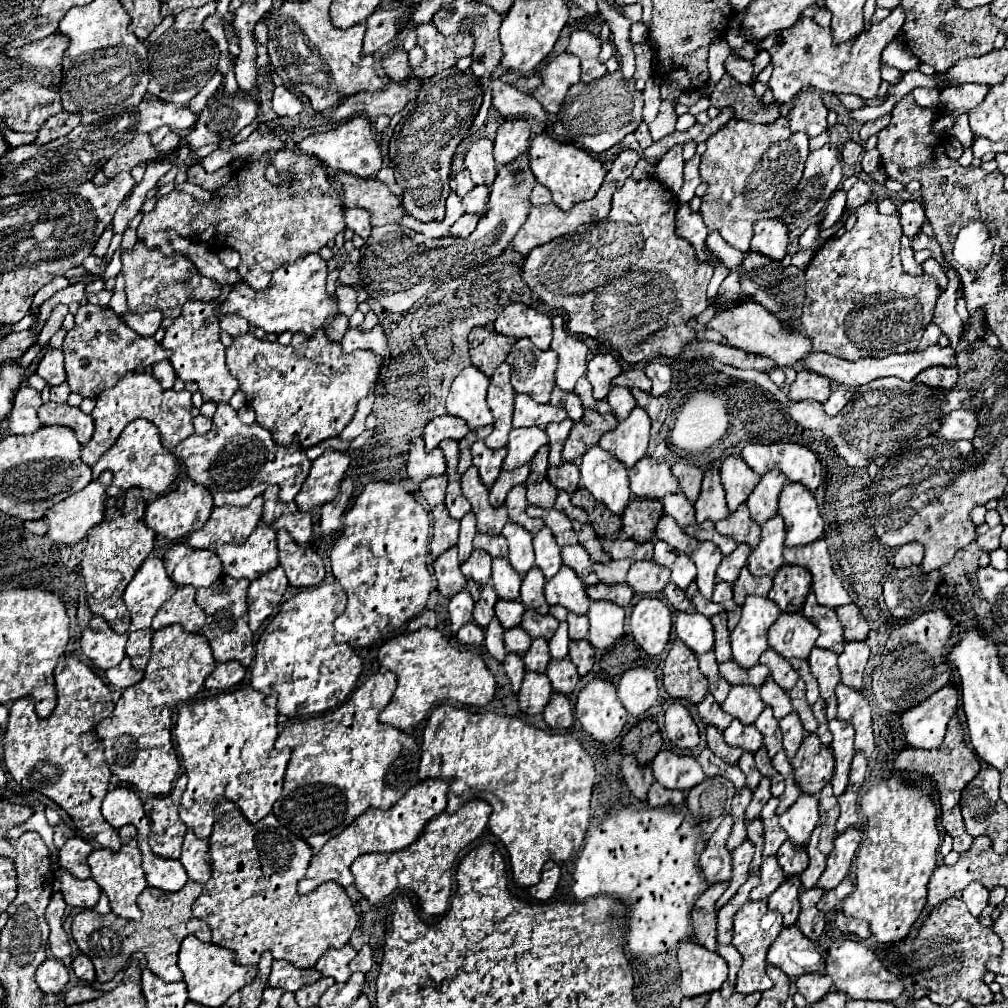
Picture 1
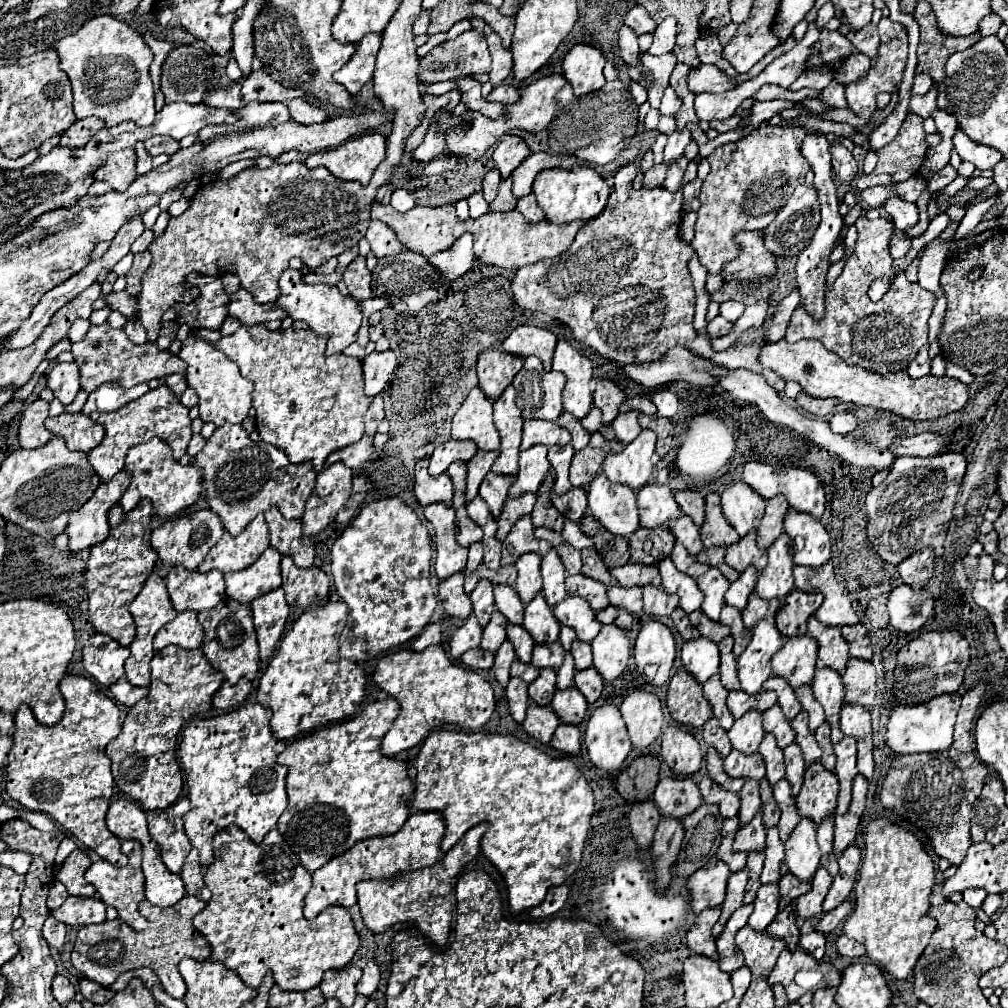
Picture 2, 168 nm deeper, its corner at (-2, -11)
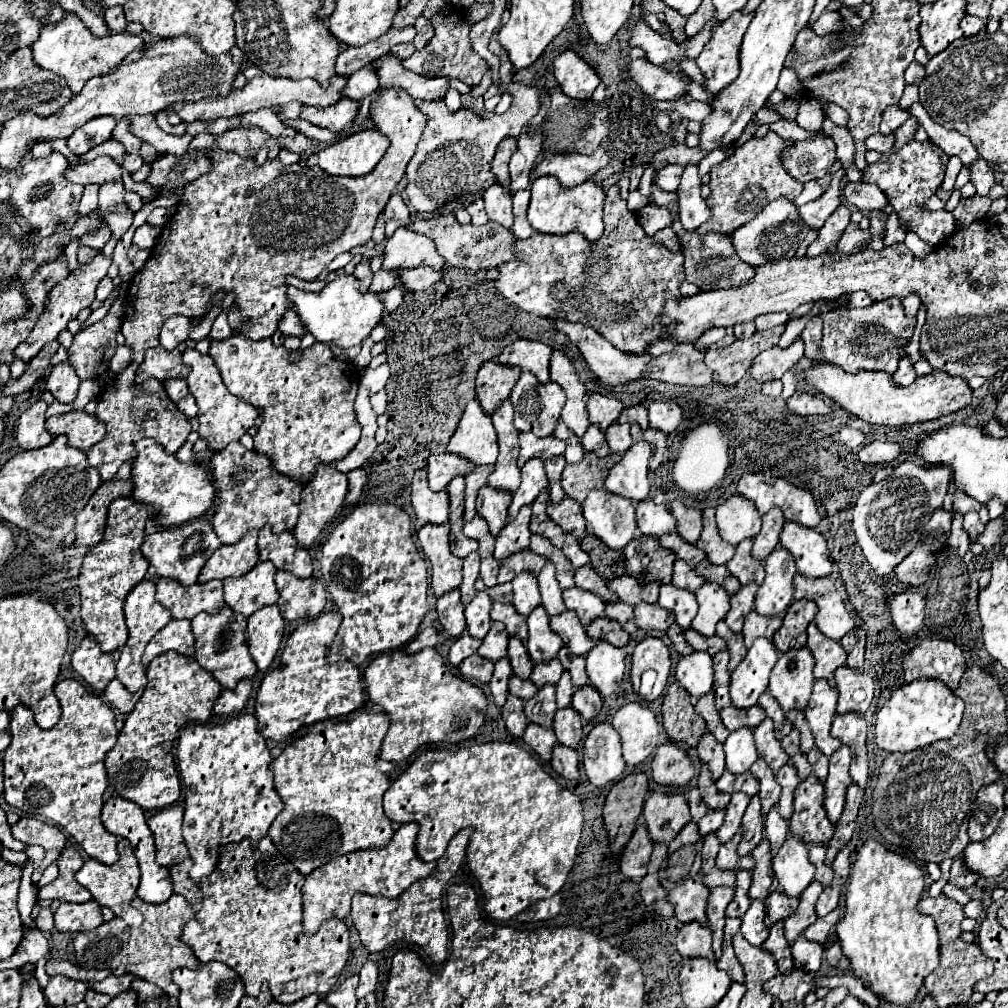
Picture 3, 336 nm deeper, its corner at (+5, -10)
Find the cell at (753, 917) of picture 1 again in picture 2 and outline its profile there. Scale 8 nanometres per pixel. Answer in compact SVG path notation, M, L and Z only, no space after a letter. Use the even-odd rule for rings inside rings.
M750 926L738 930L736 944L752 972L752 982L758 982L758 978L768 978L770 970L776 966L778 954L786 948L786 942L772 938L766 932L756 932Z

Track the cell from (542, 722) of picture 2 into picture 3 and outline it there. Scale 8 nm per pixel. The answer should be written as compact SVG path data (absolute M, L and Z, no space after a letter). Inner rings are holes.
M529 723L525 733L523 733L523 741L527 745L533 747L535 753L541 755L543 761L549 761L551 759L551 749L555 745L555 733L551 727L543 727L543 725L535 725L535 723Z

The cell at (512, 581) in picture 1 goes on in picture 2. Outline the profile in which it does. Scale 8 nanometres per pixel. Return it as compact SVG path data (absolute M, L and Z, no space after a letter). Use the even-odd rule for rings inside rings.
M494 586L494 596L496 596L496 608L502 612L510 624L522 624L524 618L524 606L522 600L518 598L516 590L510 586Z

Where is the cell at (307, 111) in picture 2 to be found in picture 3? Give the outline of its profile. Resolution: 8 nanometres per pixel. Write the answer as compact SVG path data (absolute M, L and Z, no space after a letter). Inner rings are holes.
M343 97L339 103L331 107L303 107L299 117L317 127L325 127L341 133L351 125L351 121L357 115L357 109L359 109L359 103L351 101L349 97Z

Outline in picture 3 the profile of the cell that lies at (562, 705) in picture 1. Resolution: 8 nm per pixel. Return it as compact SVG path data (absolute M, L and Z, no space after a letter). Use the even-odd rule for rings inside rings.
M557 743L553 749L551 765L565 779L579 779L579 757L577 757L575 749L569 749L569 747Z

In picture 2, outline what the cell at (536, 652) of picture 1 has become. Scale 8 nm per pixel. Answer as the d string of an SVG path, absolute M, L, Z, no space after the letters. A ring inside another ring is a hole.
M550 668L540 670L540 676L528 686L528 694L534 704L550 704L554 692L556 692L556 672Z

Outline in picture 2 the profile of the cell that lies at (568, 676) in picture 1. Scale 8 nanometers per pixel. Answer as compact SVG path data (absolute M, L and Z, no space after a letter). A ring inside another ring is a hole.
M576 688L570 690L558 690L554 694L552 700L552 710L558 714L560 722L572 722L572 724L580 724L586 718L586 710L588 710L588 702L582 694L578 694Z

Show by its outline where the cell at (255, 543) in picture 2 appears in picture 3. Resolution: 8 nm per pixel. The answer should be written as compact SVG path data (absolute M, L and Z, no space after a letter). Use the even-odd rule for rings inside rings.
M249 529L239 543L221 545L219 549L215 549L207 563L203 565L197 581L241 577L255 567L257 559L259 559L257 529Z

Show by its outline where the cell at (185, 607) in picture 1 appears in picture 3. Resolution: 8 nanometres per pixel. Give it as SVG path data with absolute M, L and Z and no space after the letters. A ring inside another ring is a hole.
M171 619L145 647L143 665L147 667L151 659L165 651L177 651L181 655L193 655L193 633L187 619Z

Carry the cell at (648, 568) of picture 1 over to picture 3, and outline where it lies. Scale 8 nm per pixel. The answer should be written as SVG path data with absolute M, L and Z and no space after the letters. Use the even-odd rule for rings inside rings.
M639 603L635 605L635 623L637 627L645 629L645 631L667 631L669 625L675 621L675 615L669 609L659 607L657 603Z

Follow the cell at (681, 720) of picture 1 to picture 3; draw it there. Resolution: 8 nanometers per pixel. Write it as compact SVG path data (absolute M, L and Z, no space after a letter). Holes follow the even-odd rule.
M663 743L655 749L651 771L653 779L659 785L673 785L673 787L687 785L695 773L693 761L687 755L687 751L683 751L673 743Z

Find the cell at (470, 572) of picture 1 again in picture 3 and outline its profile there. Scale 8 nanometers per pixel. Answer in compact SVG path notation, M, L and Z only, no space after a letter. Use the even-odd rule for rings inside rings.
M477 591L471 603L465 605L465 617L467 617L467 631L475 639L483 639L487 635L487 629L491 627L489 619L491 609L491 597L485 591Z

